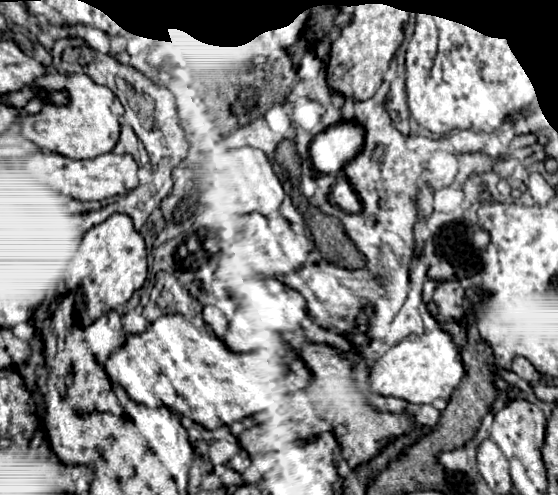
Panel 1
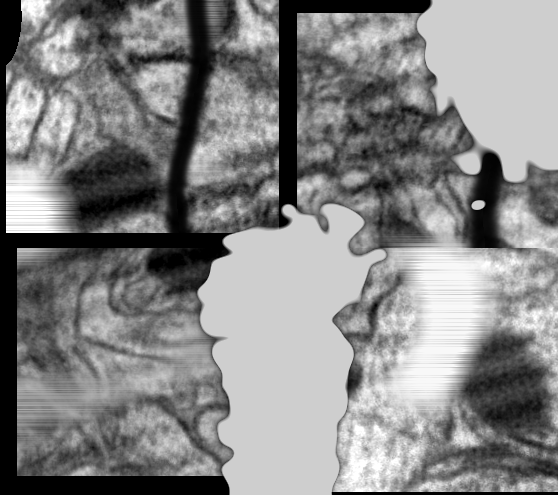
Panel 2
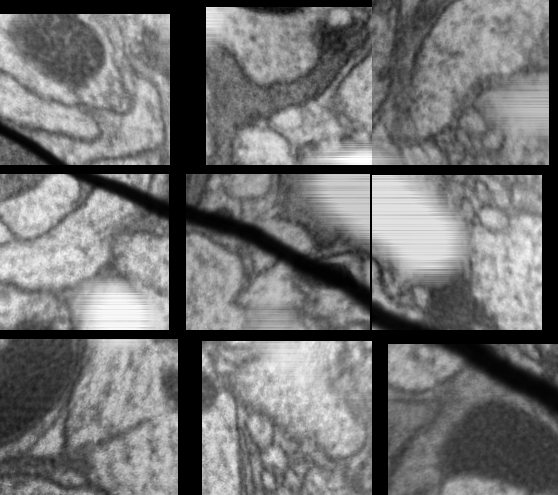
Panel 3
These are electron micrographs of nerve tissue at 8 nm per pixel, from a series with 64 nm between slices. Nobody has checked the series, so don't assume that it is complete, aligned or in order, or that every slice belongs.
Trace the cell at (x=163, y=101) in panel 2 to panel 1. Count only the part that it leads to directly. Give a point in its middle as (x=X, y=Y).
(x=416, y=371)

